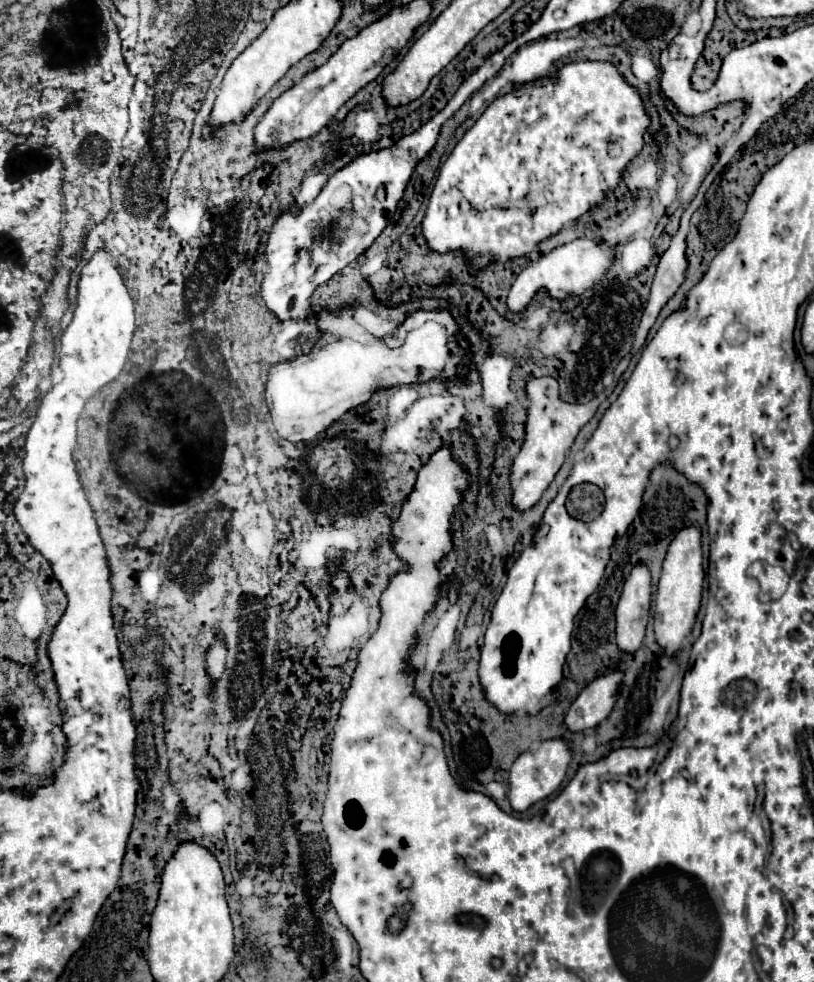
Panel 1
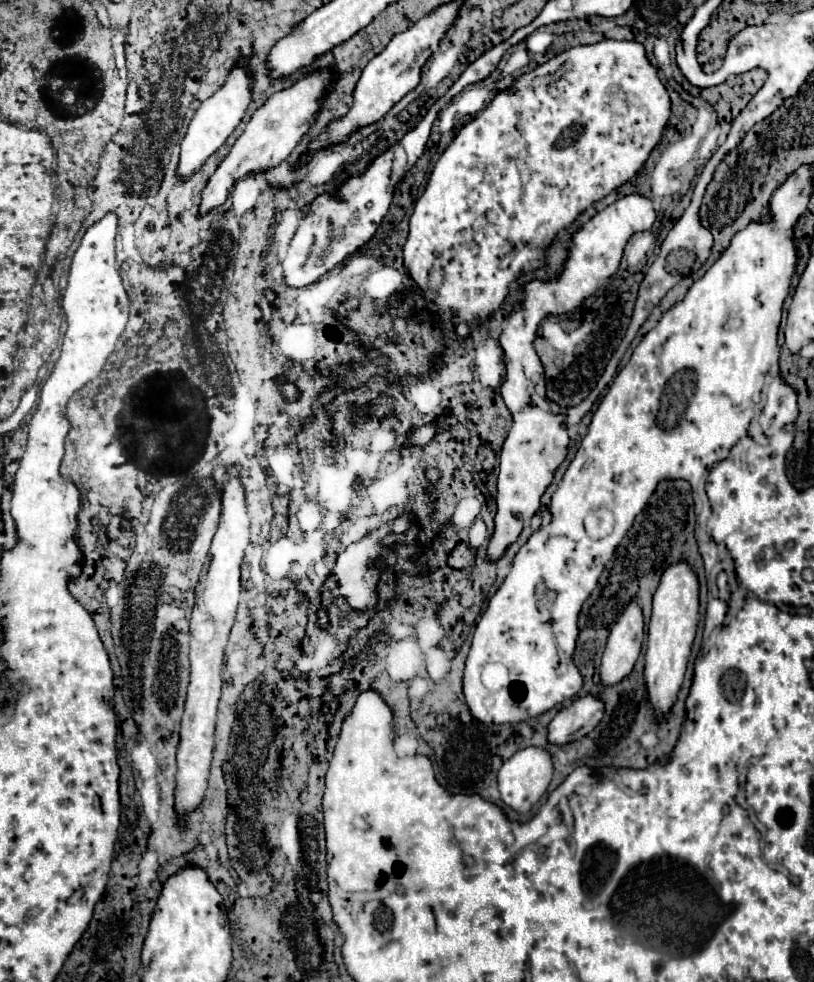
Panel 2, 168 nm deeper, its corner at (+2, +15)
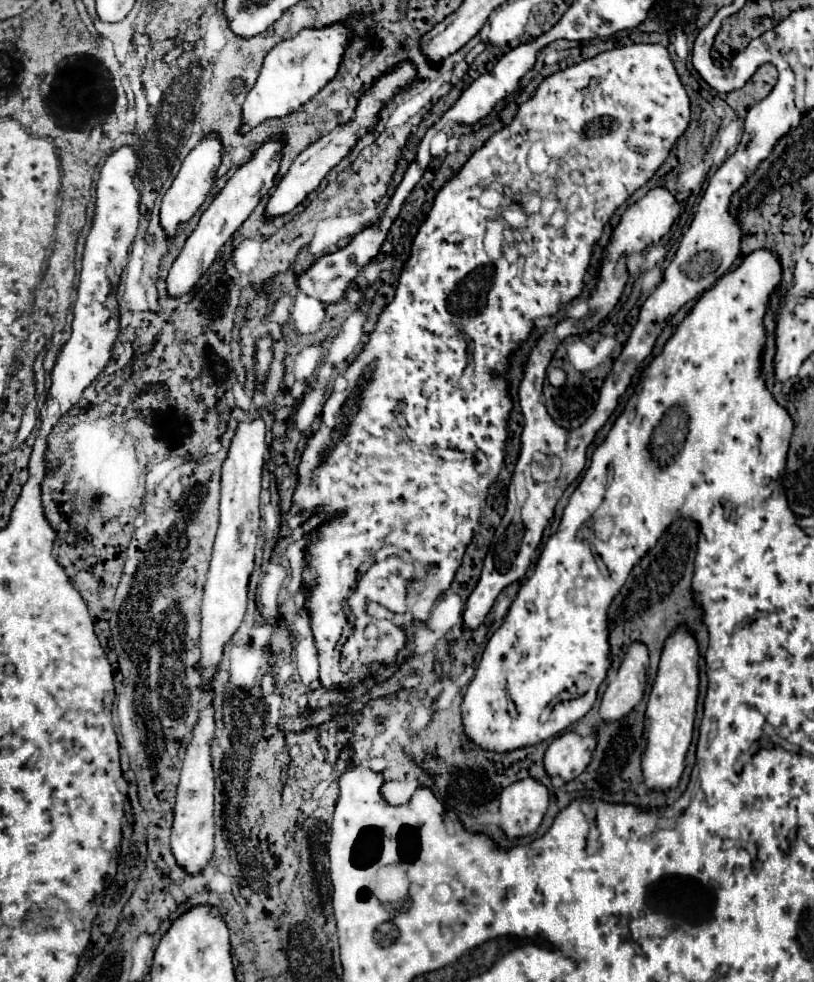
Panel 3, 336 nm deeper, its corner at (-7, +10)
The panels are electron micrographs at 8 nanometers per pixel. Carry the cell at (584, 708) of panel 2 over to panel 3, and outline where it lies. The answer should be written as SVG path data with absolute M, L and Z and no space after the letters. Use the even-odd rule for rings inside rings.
M569 731L557 737L545 751L545 771L549 777L561 777L563 781L573 781L579 777L591 761L597 737L579 737Z

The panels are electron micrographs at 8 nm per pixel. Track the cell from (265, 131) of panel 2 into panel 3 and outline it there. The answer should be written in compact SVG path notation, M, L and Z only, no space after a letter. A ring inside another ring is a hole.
M269 139L265 145L261 145L253 153L251 161L247 161L245 165L241 165L235 171L235 175L227 181L223 191L203 211L203 215L199 219L199 225L187 237L183 251L175 259L173 267L169 269L169 275L167 275L167 293L169 293L169 297L181 297L181 295L189 293L197 285L201 275L219 257L221 247L227 243L227 239L243 225L243 221L251 215L251 211L257 207L261 197L265 197L269 193L269 189L273 187L273 179L275 179L275 175L279 171L281 147L283 147L283 141L279 141L279 139Z

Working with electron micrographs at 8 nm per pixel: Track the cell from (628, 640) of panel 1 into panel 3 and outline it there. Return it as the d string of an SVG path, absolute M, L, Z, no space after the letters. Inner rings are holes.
M631 645L617 675L609 681L609 687L601 699L599 715L605 723L623 719L643 699L647 683L649 655L643 645Z

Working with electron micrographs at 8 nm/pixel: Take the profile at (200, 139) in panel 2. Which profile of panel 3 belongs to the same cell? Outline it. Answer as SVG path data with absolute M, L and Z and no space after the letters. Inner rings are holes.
M211 133L207 135L183 161L177 177L173 179L171 187L167 189L165 197L163 197L163 203L161 203L161 227L163 231L167 233L167 237L175 237L177 235L177 227L181 223L187 223L195 213L197 209L203 205L203 201L207 199L211 187L213 187L213 181L215 181L215 173L217 173L217 167L221 163L221 139L219 135Z

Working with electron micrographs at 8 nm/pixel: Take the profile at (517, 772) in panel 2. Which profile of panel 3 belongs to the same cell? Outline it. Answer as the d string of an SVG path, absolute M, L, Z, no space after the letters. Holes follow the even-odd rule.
M523 779L505 787L499 795L499 827L509 839L537 831L549 805L549 789L535 779Z

